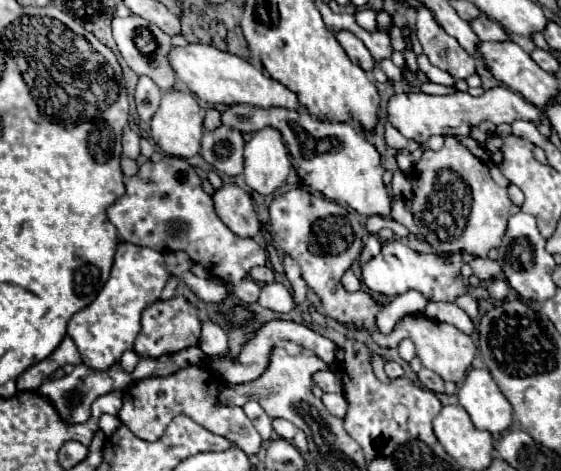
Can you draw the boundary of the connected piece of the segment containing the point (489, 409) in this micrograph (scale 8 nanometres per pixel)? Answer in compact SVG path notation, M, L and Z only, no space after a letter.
M470 368L458 390L458 400L478 430L502 434L512 424L512 404L504 398L488 370Z

